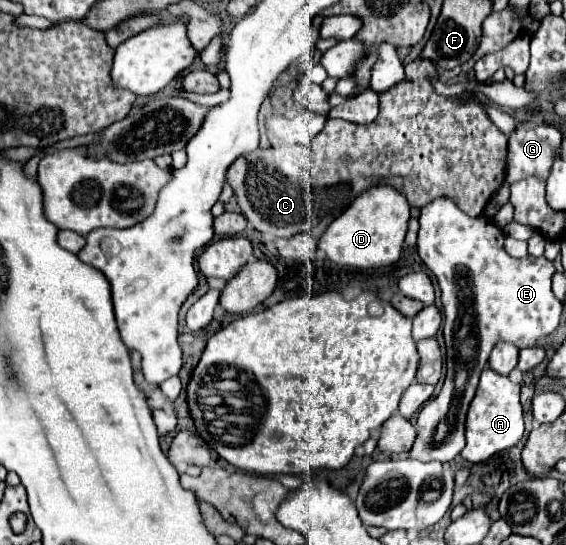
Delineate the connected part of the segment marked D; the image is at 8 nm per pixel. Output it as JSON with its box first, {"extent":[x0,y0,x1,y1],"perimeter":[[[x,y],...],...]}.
{"extent":[319,185,409,269],"perimeter":[[[379,185],[367,189],[353,201],[353,205],[349,205],[341,217],[329,225],[329,229],[319,239],[319,249],[323,249],[325,255],[341,267],[371,269],[393,265],[399,261],[403,251],[409,211],[409,201],[395,187]]]}

